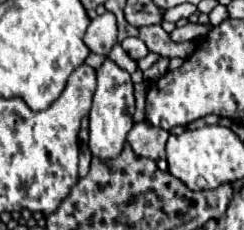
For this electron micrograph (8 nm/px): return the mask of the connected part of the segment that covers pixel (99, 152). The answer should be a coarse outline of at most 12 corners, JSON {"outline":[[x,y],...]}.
{"outline":[[107,59],[97,69],[89,149],[121,155],[133,127],[131,75]]}

